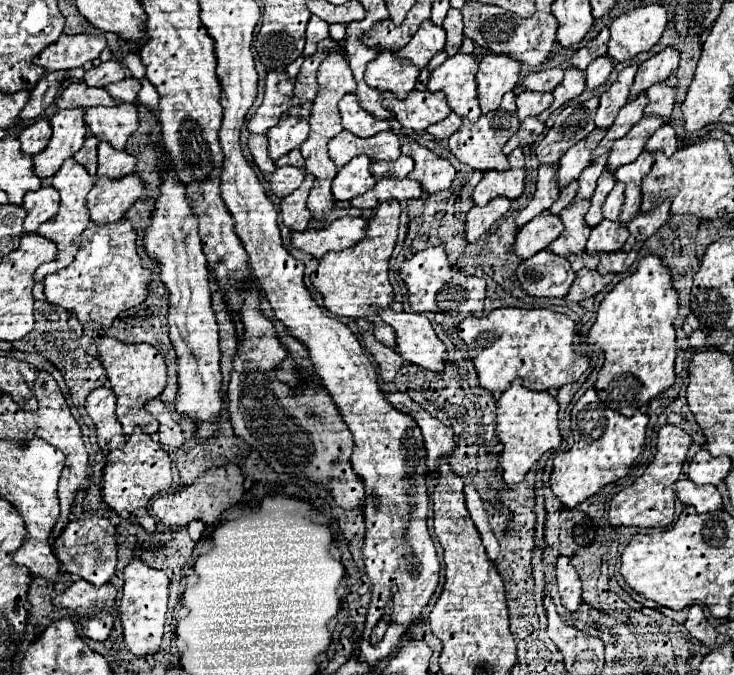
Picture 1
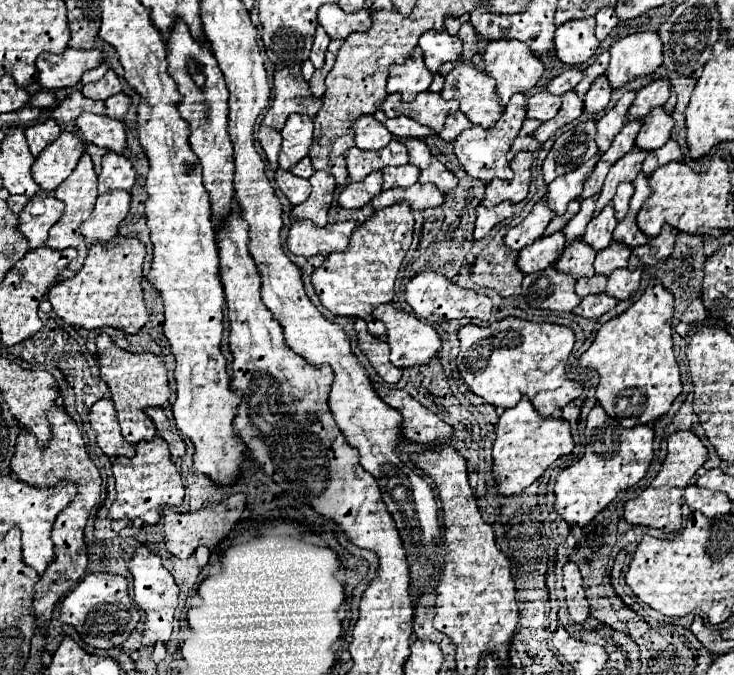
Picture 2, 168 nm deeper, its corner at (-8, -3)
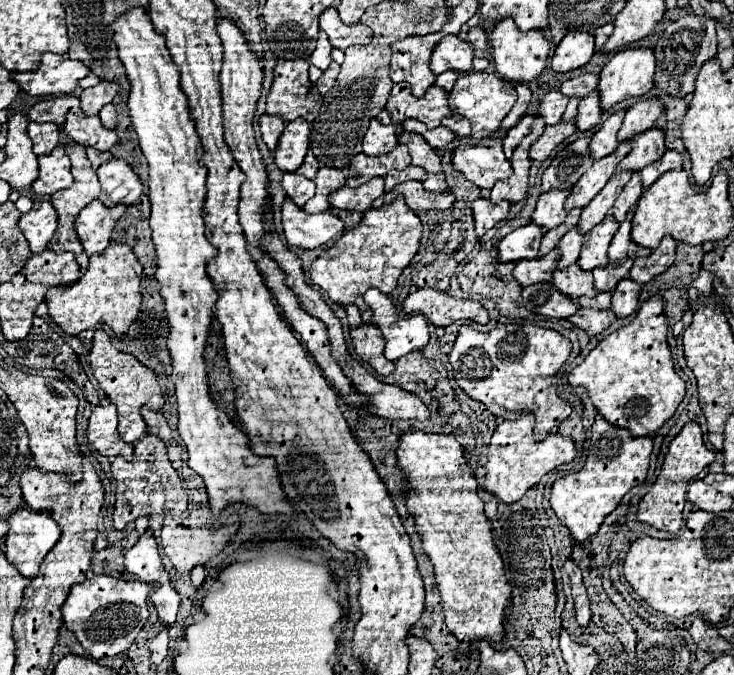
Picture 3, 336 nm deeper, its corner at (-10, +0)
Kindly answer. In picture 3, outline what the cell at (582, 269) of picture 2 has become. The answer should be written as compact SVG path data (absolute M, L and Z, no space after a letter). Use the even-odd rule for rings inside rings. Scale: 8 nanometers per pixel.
M575 263L569 265L567 269L557 269L553 273L553 283L561 293L565 293L565 295L569 295L573 299L577 299L581 295L595 297L595 293L597 293L597 289L593 285L591 271L585 271Z

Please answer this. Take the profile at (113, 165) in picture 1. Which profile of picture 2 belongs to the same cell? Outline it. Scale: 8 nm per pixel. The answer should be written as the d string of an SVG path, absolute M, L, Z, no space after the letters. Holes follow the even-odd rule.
M109 152L103 158L103 170L99 174L99 194L113 190L131 192L133 184L135 184L135 170L131 162L121 154Z

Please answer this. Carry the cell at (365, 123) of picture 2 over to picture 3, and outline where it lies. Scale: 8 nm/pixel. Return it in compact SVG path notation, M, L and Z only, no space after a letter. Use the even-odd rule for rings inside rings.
M371 119L371 125L363 139L363 153L365 155L383 155L389 153L397 145L397 127L395 125L381 125L377 119Z

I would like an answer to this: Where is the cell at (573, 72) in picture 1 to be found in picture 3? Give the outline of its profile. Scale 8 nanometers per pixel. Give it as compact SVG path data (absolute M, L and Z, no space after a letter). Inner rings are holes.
M571 119L571 121L559 121L557 125L547 125L545 131L543 131L543 135L541 135L537 141L533 141L535 145L531 145L531 151L529 151L531 159L533 159L533 161L543 161L543 159L547 159L549 153L551 153L563 139L567 139L569 135L575 133L575 129L577 129L575 119Z

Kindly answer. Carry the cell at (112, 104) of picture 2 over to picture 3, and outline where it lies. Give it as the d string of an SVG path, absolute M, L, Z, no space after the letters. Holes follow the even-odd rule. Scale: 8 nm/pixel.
M107 103L107 105L99 111L99 117L101 117L101 121L103 121L105 127L113 129L115 123L117 123L117 111L115 111L115 105L113 105L113 103Z

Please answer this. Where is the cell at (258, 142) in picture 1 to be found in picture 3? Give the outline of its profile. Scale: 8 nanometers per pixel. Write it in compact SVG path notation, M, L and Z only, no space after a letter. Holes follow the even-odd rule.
M261 115L259 125L261 125L261 137L263 137L265 145L269 147L269 151L275 151L277 141L285 129L285 121L275 115Z

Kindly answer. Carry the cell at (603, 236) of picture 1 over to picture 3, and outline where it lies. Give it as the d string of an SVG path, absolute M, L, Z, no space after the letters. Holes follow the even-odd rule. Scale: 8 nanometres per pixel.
M625 259L625 261L617 261L617 263L607 263L605 267L595 267L593 269L595 287L599 291L613 291L615 285L619 283L619 279L627 277L631 265L633 265L633 259Z

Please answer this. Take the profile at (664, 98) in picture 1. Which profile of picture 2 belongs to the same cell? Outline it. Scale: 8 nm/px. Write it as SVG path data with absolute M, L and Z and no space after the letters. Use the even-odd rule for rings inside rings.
M655 108L649 116L643 118L635 146L647 152L657 150L669 140L671 128L673 128L671 114L667 114L663 108Z

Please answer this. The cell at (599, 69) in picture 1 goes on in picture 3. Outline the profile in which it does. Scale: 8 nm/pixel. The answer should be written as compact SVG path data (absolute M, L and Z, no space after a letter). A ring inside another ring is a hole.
M595 89L589 97L585 97L579 103L579 113L575 117L577 129L591 131L601 121L601 115L603 115L603 109L601 109L601 101L599 101L599 93Z

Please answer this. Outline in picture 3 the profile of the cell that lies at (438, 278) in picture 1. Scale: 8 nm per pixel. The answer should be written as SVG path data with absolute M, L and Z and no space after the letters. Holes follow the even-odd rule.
M421 287L415 293L409 293L403 301L403 311L419 311L435 327L447 327L457 319L471 319L475 323L487 323L487 309L471 299L455 299L445 291L435 287Z

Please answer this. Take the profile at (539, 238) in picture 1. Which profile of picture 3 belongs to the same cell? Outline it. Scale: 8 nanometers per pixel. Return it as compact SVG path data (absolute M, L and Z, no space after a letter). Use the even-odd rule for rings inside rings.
M555 247L553 251L549 251L543 257L537 259L523 259L515 265L515 279L521 287L539 283L539 281L549 281L551 273L557 269L559 265L559 247Z

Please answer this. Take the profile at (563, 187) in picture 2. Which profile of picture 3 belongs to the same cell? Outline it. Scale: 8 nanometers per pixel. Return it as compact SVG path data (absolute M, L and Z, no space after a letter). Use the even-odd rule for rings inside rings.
M551 189L549 193L541 193L537 207L531 215L531 221L545 227L545 229L553 229L557 225L561 225L567 217L565 211L565 199L569 197L571 189Z

